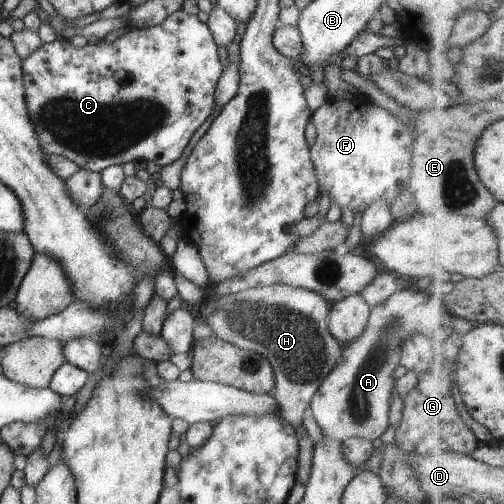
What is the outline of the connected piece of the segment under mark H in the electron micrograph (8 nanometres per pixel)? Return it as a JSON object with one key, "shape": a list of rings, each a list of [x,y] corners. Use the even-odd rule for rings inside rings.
{"shape":[[[260,284],[219,295],[215,289],[211,285],[200,304],[195,305],[199,316],[205,316],[203,324],[222,342],[251,350],[271,364],[274,385],[269,393],[279,406],[279,415],[295,430],[303,430],[302,417],[311,396],[341,358],[341,345],[327,328],[331,304],[313,290],[281,284]]]}

